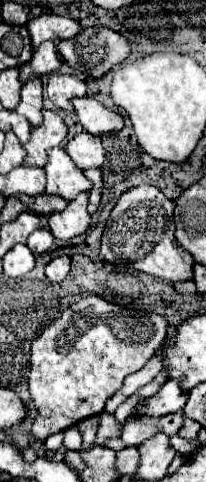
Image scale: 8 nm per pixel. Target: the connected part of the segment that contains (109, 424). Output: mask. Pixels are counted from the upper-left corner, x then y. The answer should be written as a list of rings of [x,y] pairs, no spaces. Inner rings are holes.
[[[101,414],[101,422],[99,422],[99,430],[97,430],[97,436],[95,436],[95,444],[97,446],[103,446],[109,438],[117,438],[121,436],[121,422],[115,420],[115,416],[109,416],[109,414]]]

